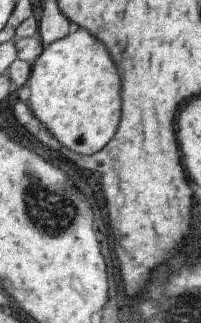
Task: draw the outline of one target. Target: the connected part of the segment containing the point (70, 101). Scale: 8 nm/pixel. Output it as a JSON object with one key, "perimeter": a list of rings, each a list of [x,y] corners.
{"perimeter":[[[78,28],[73,34],[64,39],[55,41],[49,45],[42,55],[33,64],[33,70],[27,86],[31,90],[26,100],[32,113],[39,119],[44,127],[70,151],[76,151],[74,155],[94,155],[102,151],[112,137],[118,131],[120,125],[120,113],[122,113],[122,79],[118,75],[118,69],[114,65],[114,59],[110,57],[108,49],[102,41],[92,37],[86,29]]]}

